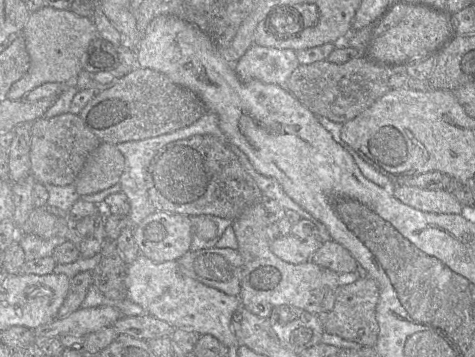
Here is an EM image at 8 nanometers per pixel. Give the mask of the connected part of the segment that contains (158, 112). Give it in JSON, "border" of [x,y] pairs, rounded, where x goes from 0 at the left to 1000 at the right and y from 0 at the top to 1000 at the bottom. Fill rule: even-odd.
{"border":[[[286,190],[276,204],[253,218],[238,244],[204,261],[202,269],[177,300],[177,305],[168,314],[166,322],[175,333],[181,353],[211,389],[213,398],[223,398],[242,406],[259,398],[291,395],[333,384],[345,375],[368,370],[373,364],[404,350],[406,345],[417,339],[425,325],[429,325],[436,314],[438,305],[427,280],[404,252],[381,238],[368,235],[358,224],[356,216],[333,199],[312,190]]]}

